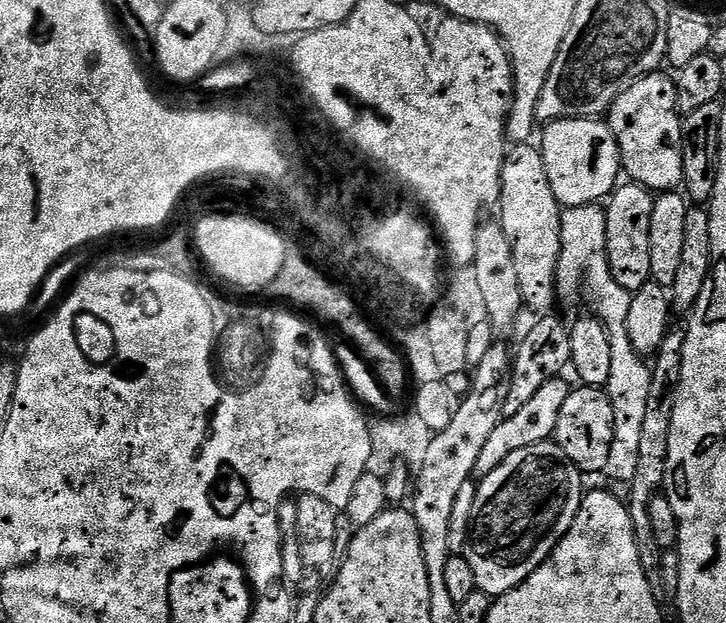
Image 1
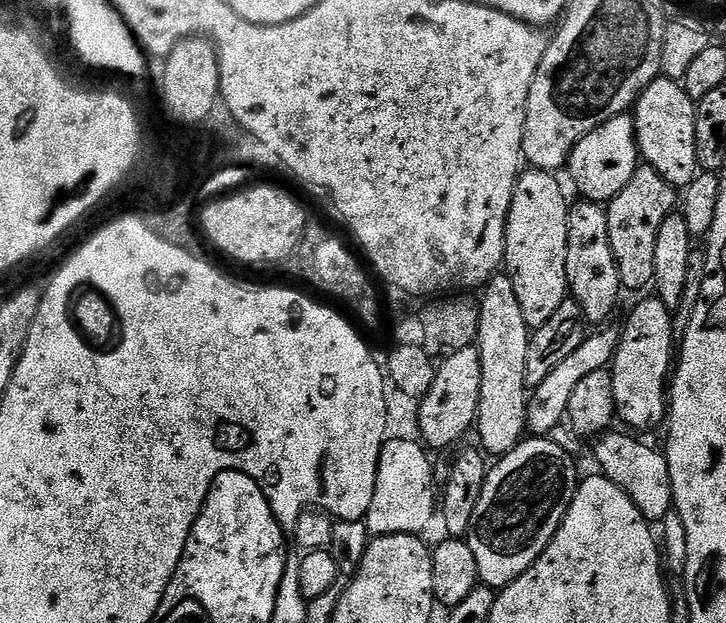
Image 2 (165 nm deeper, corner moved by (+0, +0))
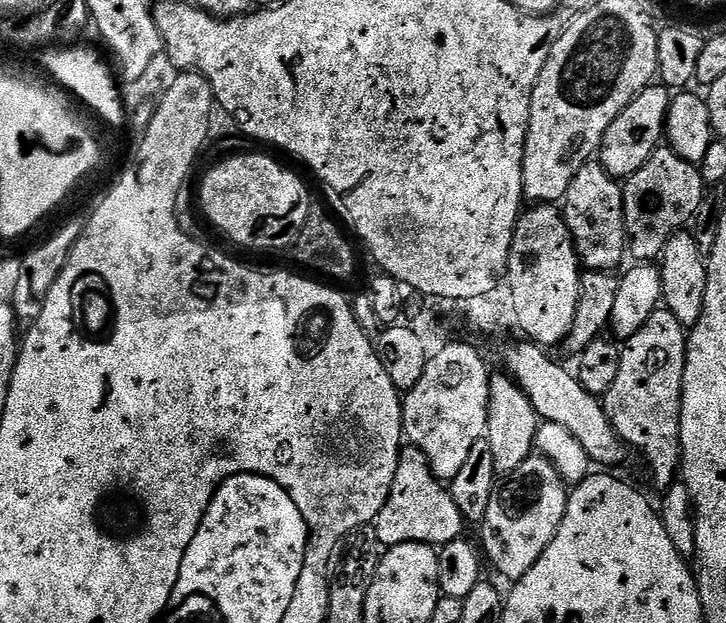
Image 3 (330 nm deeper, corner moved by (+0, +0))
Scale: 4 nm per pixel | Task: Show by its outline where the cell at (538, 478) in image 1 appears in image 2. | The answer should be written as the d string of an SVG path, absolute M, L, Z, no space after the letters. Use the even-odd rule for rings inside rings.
M525 438L514 450L499 457L489 467L466 537L477 562L479 583L486 584L493 590L505 588L510 582L517 580L546 550L576 493L576 463L572 455L562 450L562 446L558 446L551 438Z

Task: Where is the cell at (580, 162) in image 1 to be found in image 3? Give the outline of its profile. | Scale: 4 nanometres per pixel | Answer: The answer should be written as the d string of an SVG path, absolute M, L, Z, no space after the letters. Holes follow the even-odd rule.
M649 86L632 99L630 106L626 106L626 110L622 110L622 114L614 118L614 122L610 122L600 143L598 159L611 176L633 176L656 153L657 148L661 147L666 136L664 120L668 117L669 99L669 89L663 86Z

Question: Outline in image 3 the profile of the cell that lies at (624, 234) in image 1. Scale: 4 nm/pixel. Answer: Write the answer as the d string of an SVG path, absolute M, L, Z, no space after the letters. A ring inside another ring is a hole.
M667 146L657 148L656 153L633 176L623 181L622 187L624 225L628 231L626 248L636 262L659 261L668 239L691 225L696 211L706 199L706 185L699 167L686 162Z

